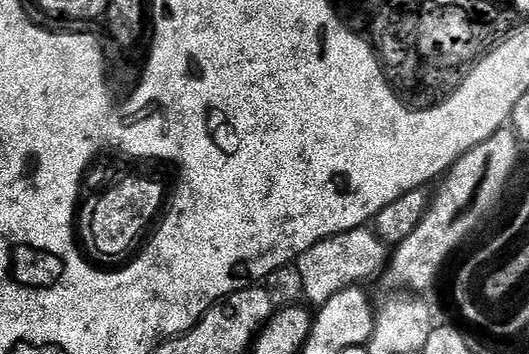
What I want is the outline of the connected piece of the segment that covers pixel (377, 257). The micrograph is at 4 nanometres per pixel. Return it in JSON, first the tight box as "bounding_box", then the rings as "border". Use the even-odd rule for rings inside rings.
{"bounding_box":[296,227,390,306],"border":[[[363,227],[358,230],[348,230],[346,233],[332,235],[326,241],[311,246],[306,253],[300,255],[296,266],[302,276],[305,300],[320,306],[346,288],[363,283],[379,272],[385,270],[390,253],[387,244],[377,238],[375,232]]]}

